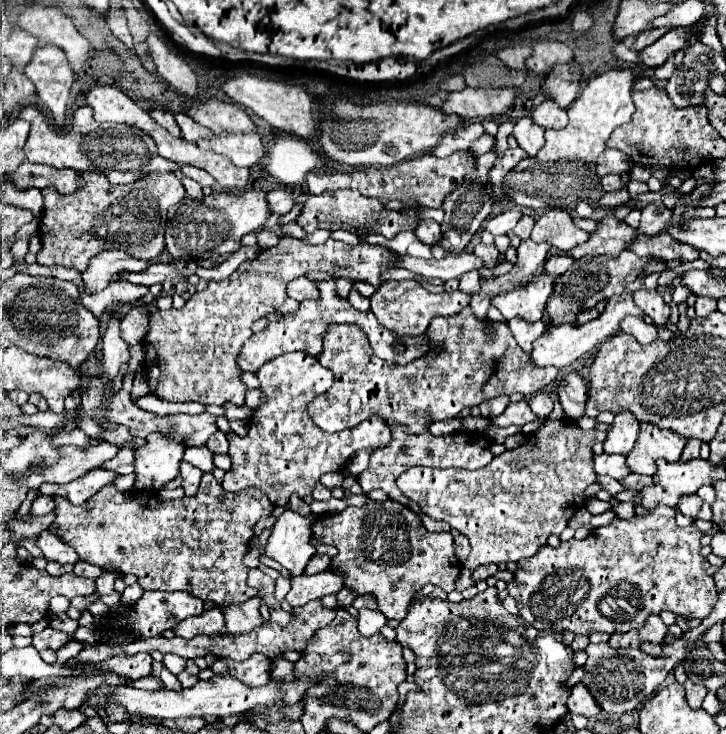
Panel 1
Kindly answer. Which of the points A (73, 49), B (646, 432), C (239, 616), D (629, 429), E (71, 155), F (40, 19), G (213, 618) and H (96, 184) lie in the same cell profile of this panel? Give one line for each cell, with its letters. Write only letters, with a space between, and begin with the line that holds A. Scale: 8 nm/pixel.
A F
B
C
D
E
G
H

